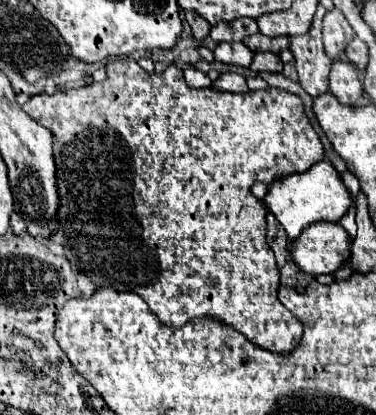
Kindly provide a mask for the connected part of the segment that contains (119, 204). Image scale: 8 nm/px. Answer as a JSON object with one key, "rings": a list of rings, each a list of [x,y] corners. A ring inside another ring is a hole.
{"rings":[[[117,57],[105,63],[107,77],[101,83],[93,83],[87,87],[79,89],[69,89],[69,91],[57,91],[53,95],[49,93],[39,93],[31,97],[25,103],[25,111],[29,117],[33,117],[37,123],[47,127],[53,135],[53,157],[57,165],[57,193],[59,193],[59,211],[57,211],[57,231],[49,237],[49,241],[61,245],[65,249],[65,257],[71,265],[77,265],[83,275],[87,275],[97,287],[113,287],[115,291],[127,291],[127,293],[137,293],[143,297],[143,301],[149,305],[151,313],[161,321],[167,323],[169,327],[183,327],[189,319],[211,315],[217,317],[219,321],[235,327],[241,331],[251,343],[287,353],[295,343],[299,343],[303,335],[301,323],[291,315],[277,299],[277,289],[279,289],[279,271],[275,265],[275,255],[271,247],[265,241],[265,215],[267,209],[263,201],[255,199],[251,195],[251,185],[255,181],[261,183],[271,183],[283,175],[291,173],[303,173],[307,171],[313,163],[323,159],[323,145],[309,125],[309,119],[303,113],[303,103],[297,95],[277,89],[277,87],[267,87],[263,91],[249,91],[249,93],[227,93],[227,91],[217,91],[217,89],[193,89],[187,87],[183,79],[183,71],[175,65],[169,65],[161,75],[157,73],[147,73],[143,71],[135,59],[131,57]]]}

